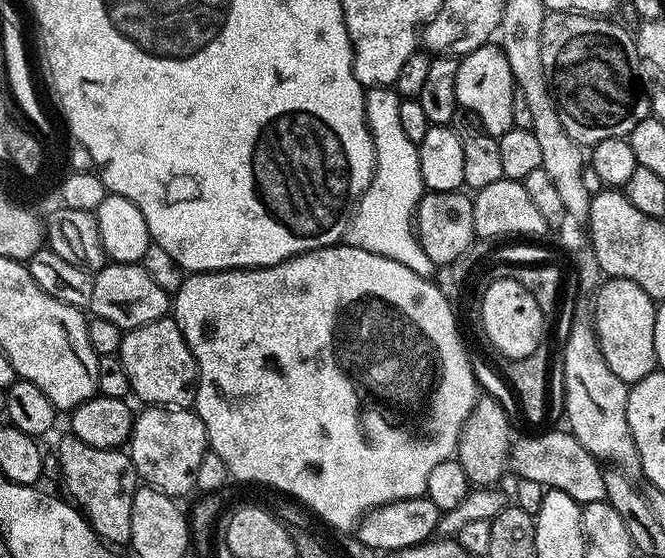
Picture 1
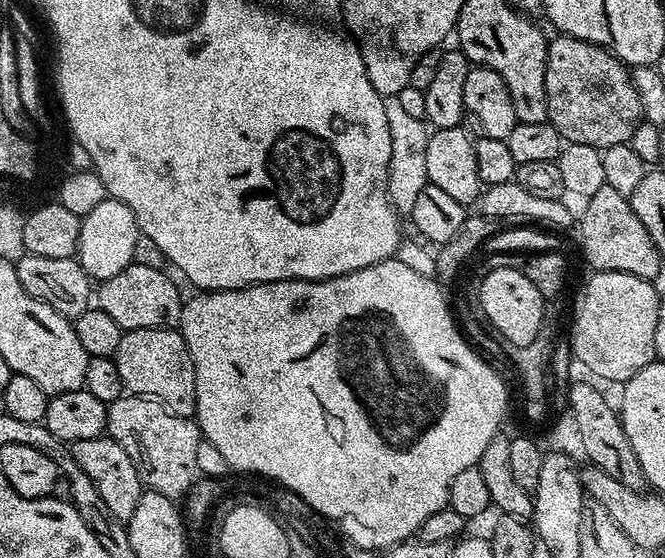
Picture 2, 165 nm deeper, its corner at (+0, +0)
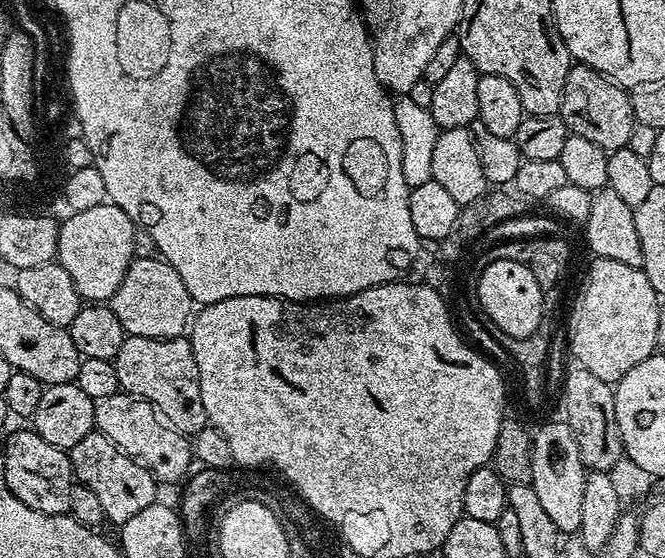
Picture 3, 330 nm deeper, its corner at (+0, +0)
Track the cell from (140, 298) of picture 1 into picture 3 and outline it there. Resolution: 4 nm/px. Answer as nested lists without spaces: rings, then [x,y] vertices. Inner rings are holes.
[[[157,257],[133,259],[118,290],[114,290],[110,307],[118,317],[118,322],[122,322],[127,335],[155,340],[175,340],[183,337],[189,331],[190,321],[194,316],[194,301],[190,298],[190,290],[186,290],[186,285],[182,283],[182,278],[178,278],[178,270],[174,270],[174,266],[167,264],[163,258]]]

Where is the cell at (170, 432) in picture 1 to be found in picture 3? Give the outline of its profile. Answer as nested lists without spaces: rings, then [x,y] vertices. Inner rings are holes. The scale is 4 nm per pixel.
[[[118,391],[110,398],[96,401],[96,427],[116,448],[120,448],[138,466],[155,478],[161,485],[176,484],[189,475],[194,464],[192,441],[183,432],[177,432],[150,402],[131,396],[129,392]]]

